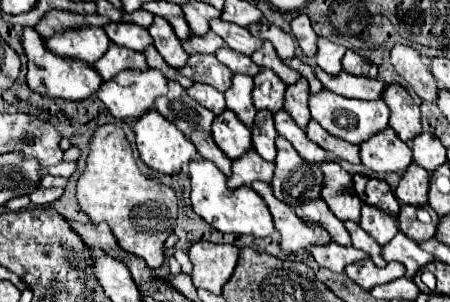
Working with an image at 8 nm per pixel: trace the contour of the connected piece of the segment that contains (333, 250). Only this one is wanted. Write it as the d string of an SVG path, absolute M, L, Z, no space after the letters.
M334 240L326 246L316 246L316 248L310 248L310 254L314 256L314 260L332 270L332 272L344 272L344 268L352 262L358 262L358 260L364 260L368 258L366 252L360 252L358 248L354 246L340 246L336 244Z

